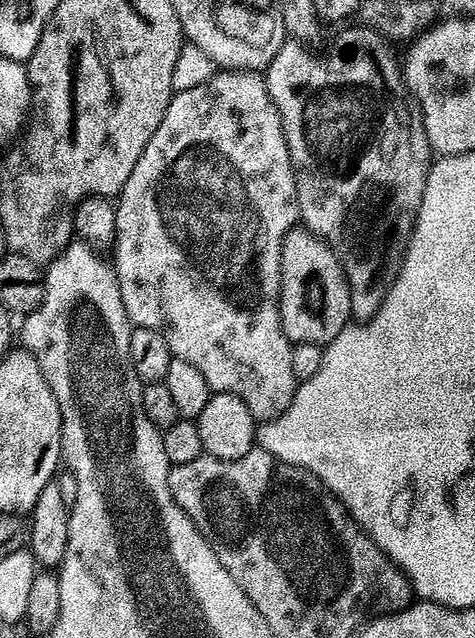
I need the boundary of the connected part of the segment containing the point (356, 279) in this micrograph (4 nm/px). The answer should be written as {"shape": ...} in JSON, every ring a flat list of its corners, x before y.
{"shape":[[364,26,345,28,337,36,333,49,326,56,316,56,316,51,306,45,298,44,296,40,286,39,279,46,275,58,271,58,268,68,264,69,265,85,271,94,271,102,279,110,279,118,283,126,283,134,287,138,287,150,291,154,293,170,297,173,297,210,299,220,310,232,316,234,328,244,330,250,341,263,343,274,347,278,347,286,351,294,352,319,357,322,370,320,379,310,379,306,389,293,393,279,397,276,397,269,401,267,401,258,405,255,405,245,413,232,413,223,417,221,417,211,423,202,423,190,427,186,427,174,431,163,431,149,425,123,421,117,421,109,416,100,405,87,405,78,399,56,393,53,394,45,373,29]]}

